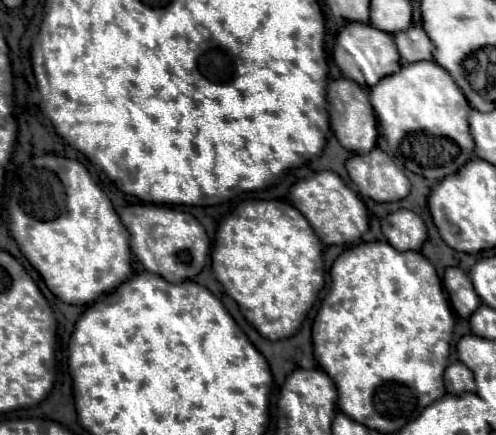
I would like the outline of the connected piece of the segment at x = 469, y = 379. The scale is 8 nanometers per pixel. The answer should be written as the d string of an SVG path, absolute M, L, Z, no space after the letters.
M451 363L445 369L445 387L449 393L459 395L459 393L475 393L475 381L473 381L473 373L461 363Z

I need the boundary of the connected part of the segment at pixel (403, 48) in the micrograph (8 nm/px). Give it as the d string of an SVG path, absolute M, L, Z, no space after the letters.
M409 27L409 31L399 31L395 35L395 43L401 59L407 63L433 59L433 43L425 35L423 27Z

